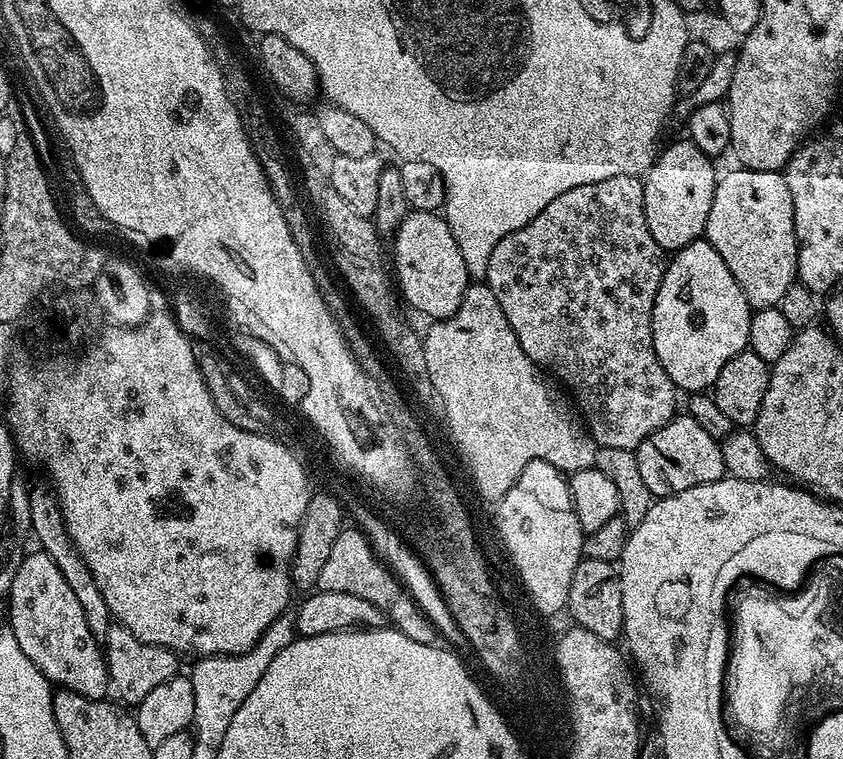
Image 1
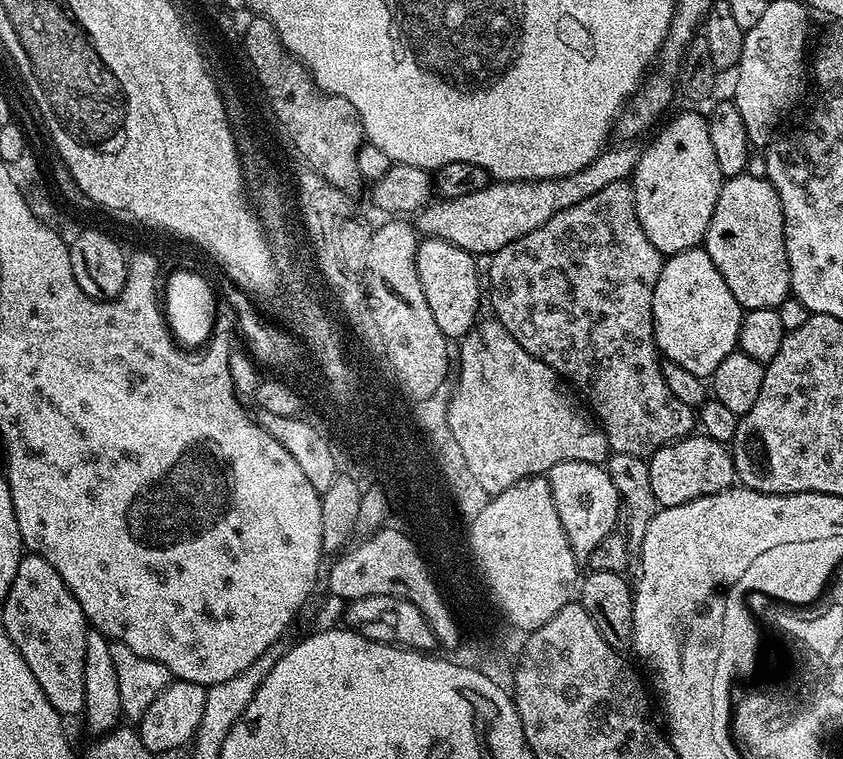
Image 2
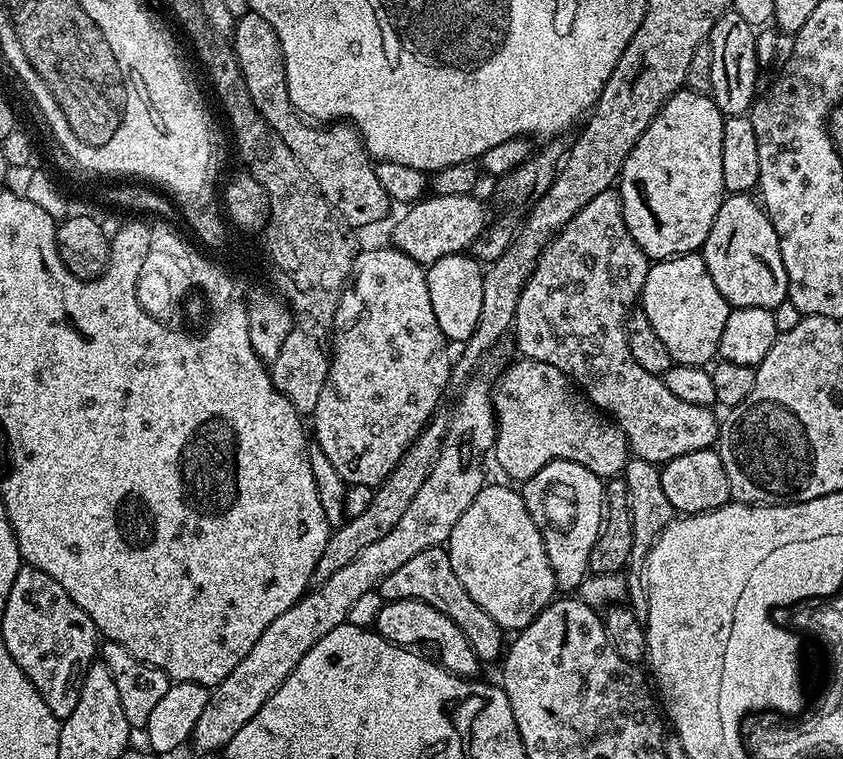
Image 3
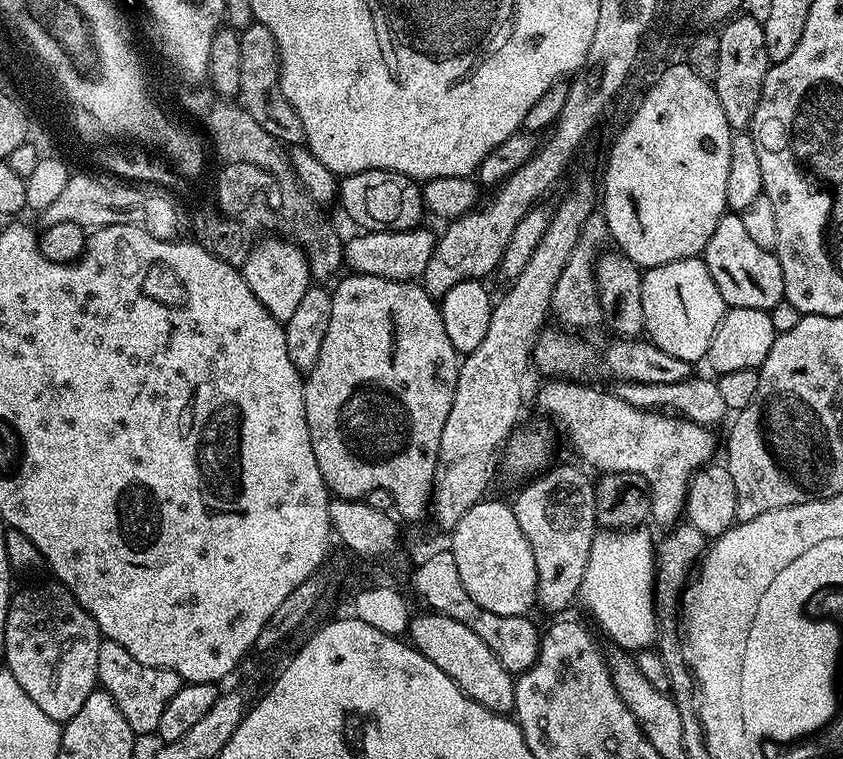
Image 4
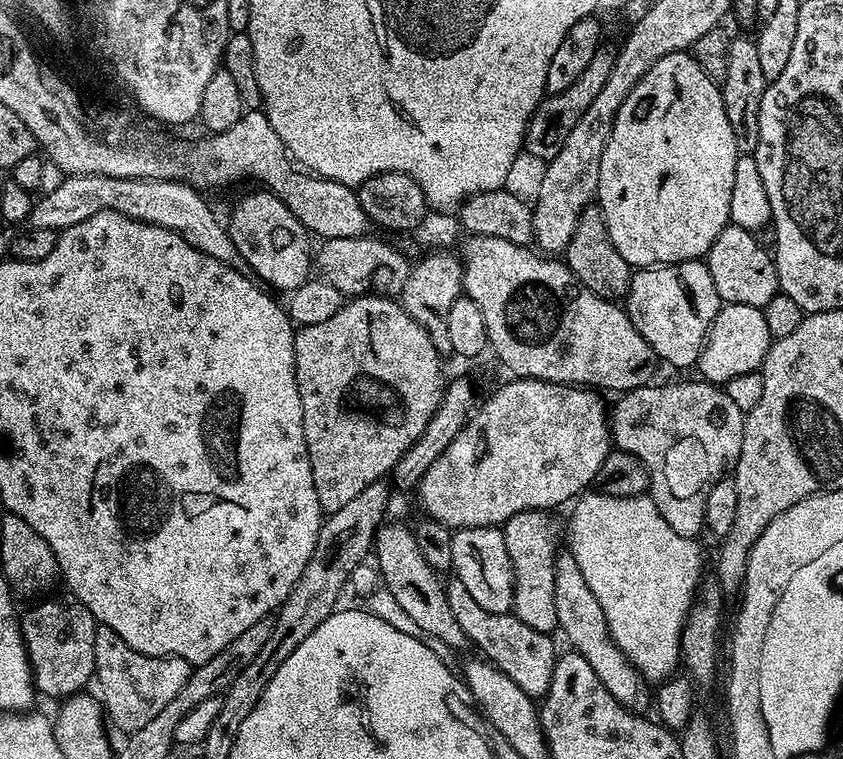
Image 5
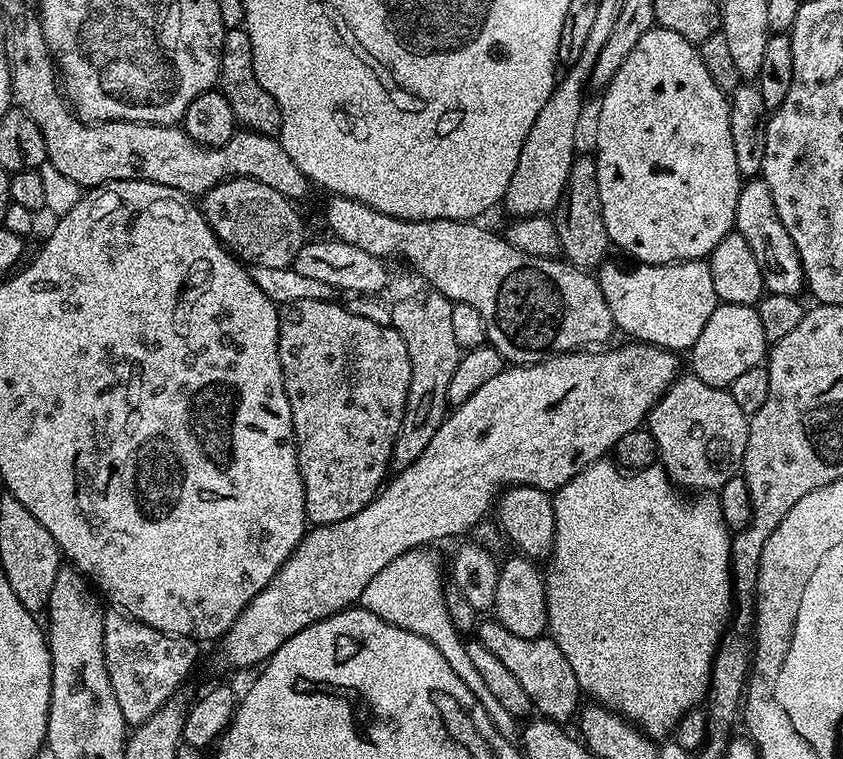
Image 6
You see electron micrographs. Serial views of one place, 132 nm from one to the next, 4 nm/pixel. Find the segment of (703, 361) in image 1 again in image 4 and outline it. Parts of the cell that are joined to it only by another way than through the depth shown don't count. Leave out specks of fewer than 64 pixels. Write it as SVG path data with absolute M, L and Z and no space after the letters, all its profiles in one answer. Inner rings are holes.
M691 256L647 269L642 275L642 314L647 339L657 348L695 365L708 355L714 330L722 322L726 305L703 259Z

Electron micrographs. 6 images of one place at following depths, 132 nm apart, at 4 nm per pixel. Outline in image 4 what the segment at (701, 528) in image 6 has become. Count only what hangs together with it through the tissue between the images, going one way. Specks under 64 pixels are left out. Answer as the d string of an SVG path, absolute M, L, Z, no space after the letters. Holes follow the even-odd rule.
M647 527L625 528L623 530L600 530L592 539L590 546L590 558L586 562L586 574L584 575L584 586L582 589L582 600L588 603L594 619L600 623L600 628L610 639L624 650L644 650L656 639L656 602L654 599L654 577L656 574L656 549L654 547L654 536L647 532Z

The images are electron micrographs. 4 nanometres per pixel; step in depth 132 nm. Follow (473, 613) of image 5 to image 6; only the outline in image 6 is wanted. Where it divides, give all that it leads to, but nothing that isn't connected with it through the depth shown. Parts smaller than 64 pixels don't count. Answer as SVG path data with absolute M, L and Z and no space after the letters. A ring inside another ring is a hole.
M488 618L479 621L474 636L514 673L514 678L518 678L522 690L526 690L530 697L533 709L543 719L565 722L564 720L570 719L572 715L573 719L581 711L582 689L578 678L574 678L574 671L566 660L566 654L562 654L562 650L558 650L556 643L547 635L518 638L518 634L506 630L506 626L499 624L495 618Z

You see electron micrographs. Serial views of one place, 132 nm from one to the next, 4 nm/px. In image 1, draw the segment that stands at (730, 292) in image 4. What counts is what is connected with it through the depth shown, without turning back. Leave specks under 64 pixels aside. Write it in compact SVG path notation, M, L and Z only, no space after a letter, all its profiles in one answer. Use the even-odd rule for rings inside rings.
M739 166L733 167L733 169L733 172L728 172L725 176L723 173L716 181L714 198L710 202L710 218L706 218L703 239L707 240L710 246L714 246L714 250L718 250L718 254L722 254L722 262L726 262L726 270L730 270L730 274L734 274L734 282L738 282L742 294L748 299L753 309L775 308L779 305L783 295L786 294L786 290L789 290L792 284L797 283L798 280L796 267L798 266L800 247L796 245L796 231L794 230L794 198L790 198L790 186L786 186L783 171L767 172L766 170L750 170Z

